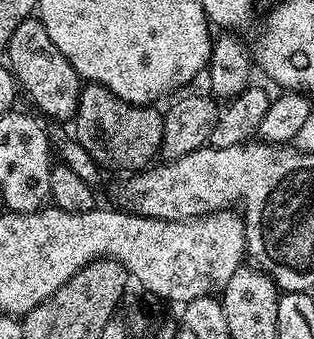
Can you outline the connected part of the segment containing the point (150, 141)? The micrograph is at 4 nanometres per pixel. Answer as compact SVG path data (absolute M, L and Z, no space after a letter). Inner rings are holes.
M98 82L82 85L77 117L71 126L79 144L87 150L91 160L106 171L138 172L154 165L163 144L162 111L152 105L136 106L111 92ZM77 129L77 130L75 130Z

